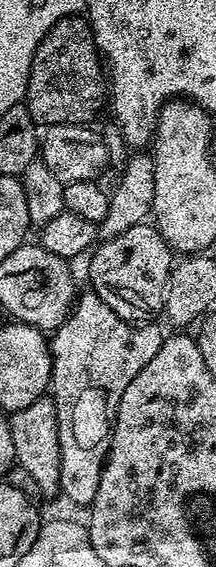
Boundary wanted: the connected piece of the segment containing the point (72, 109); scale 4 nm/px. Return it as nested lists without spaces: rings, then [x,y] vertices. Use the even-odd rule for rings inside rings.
[[[82,16],[62,18],[36,48],[30,65],[24,105],[39,127],[90,124],[108,102],[104,81],[104,63],[94,46],[87,19]]]

